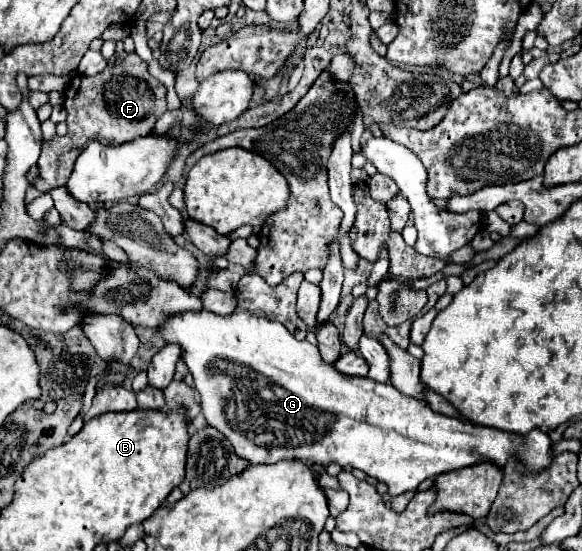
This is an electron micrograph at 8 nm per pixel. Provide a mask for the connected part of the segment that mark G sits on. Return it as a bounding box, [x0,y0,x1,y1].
[158,309,554,495]

